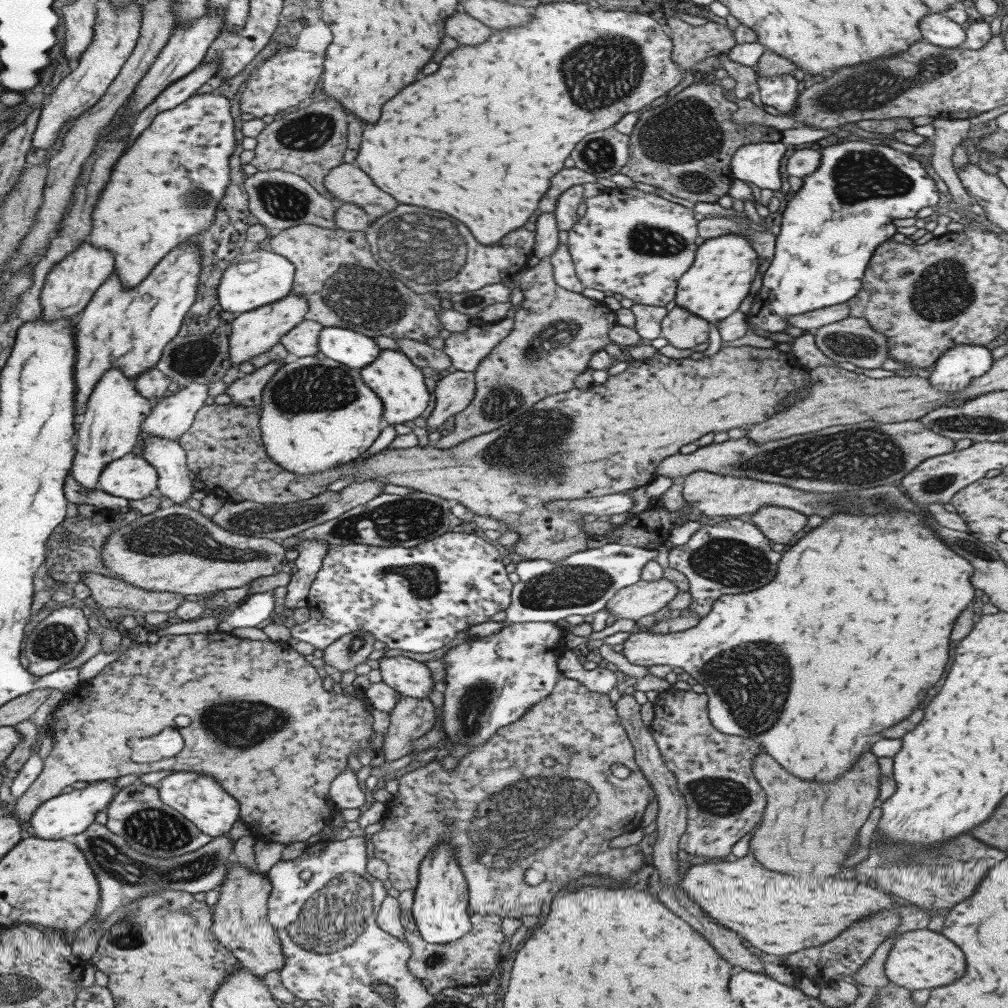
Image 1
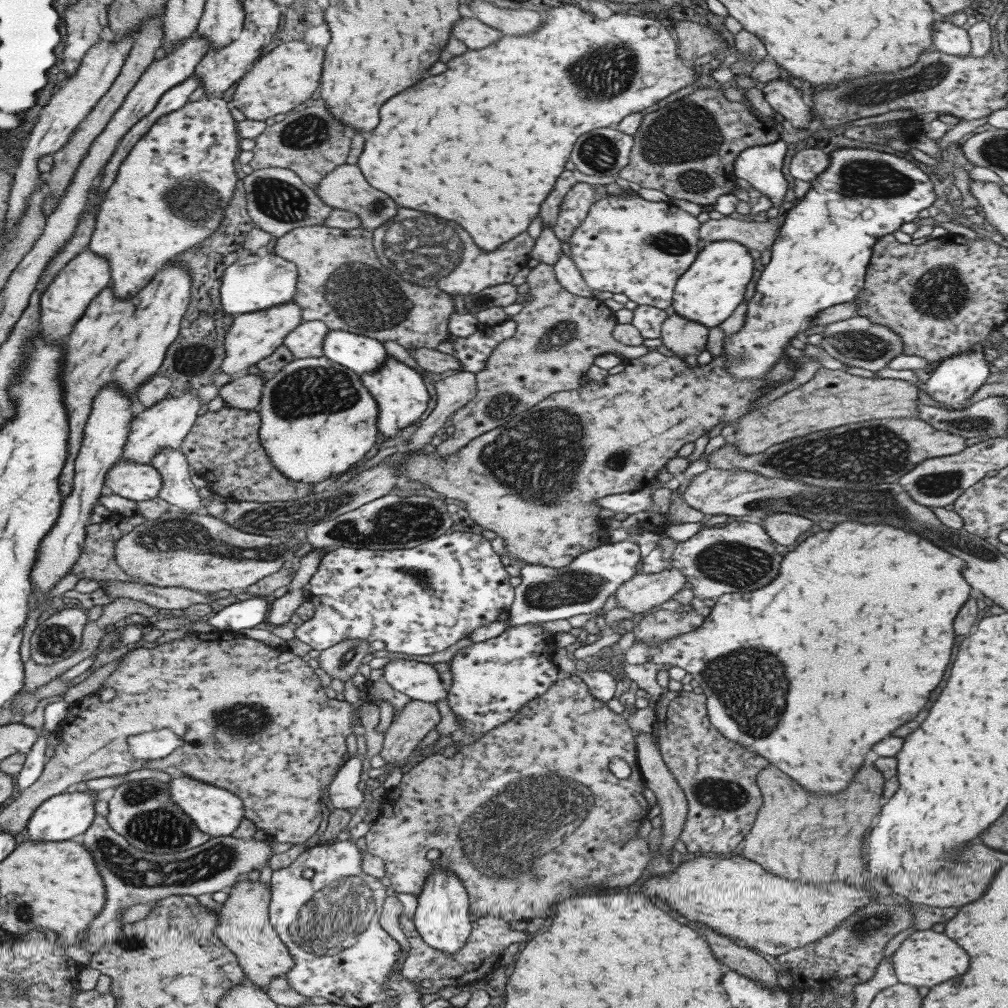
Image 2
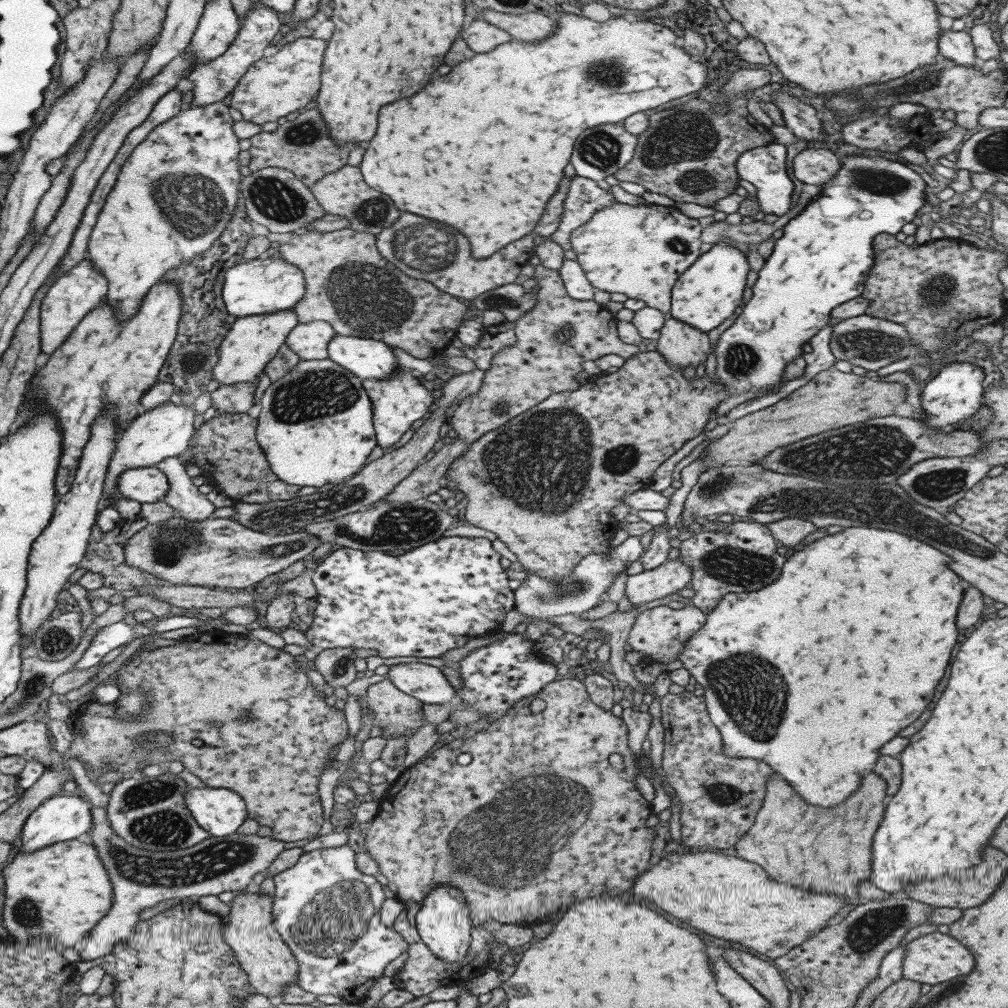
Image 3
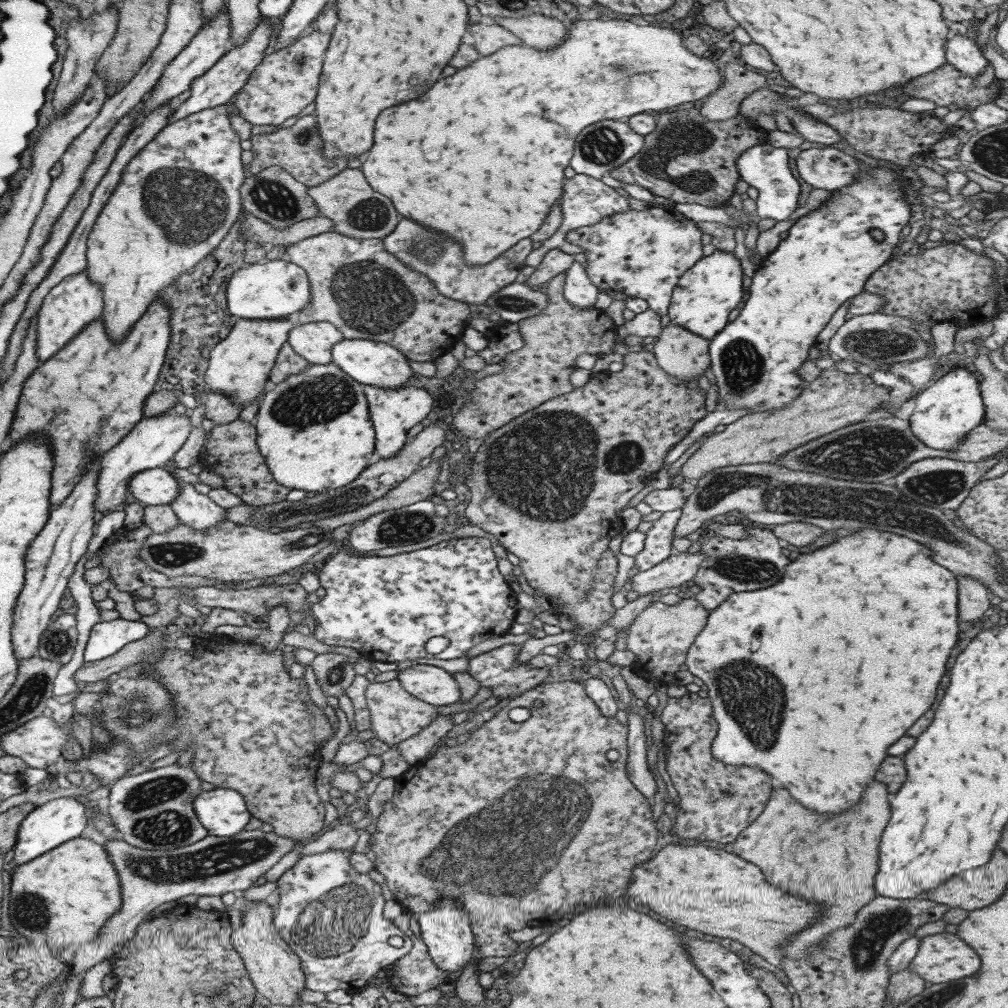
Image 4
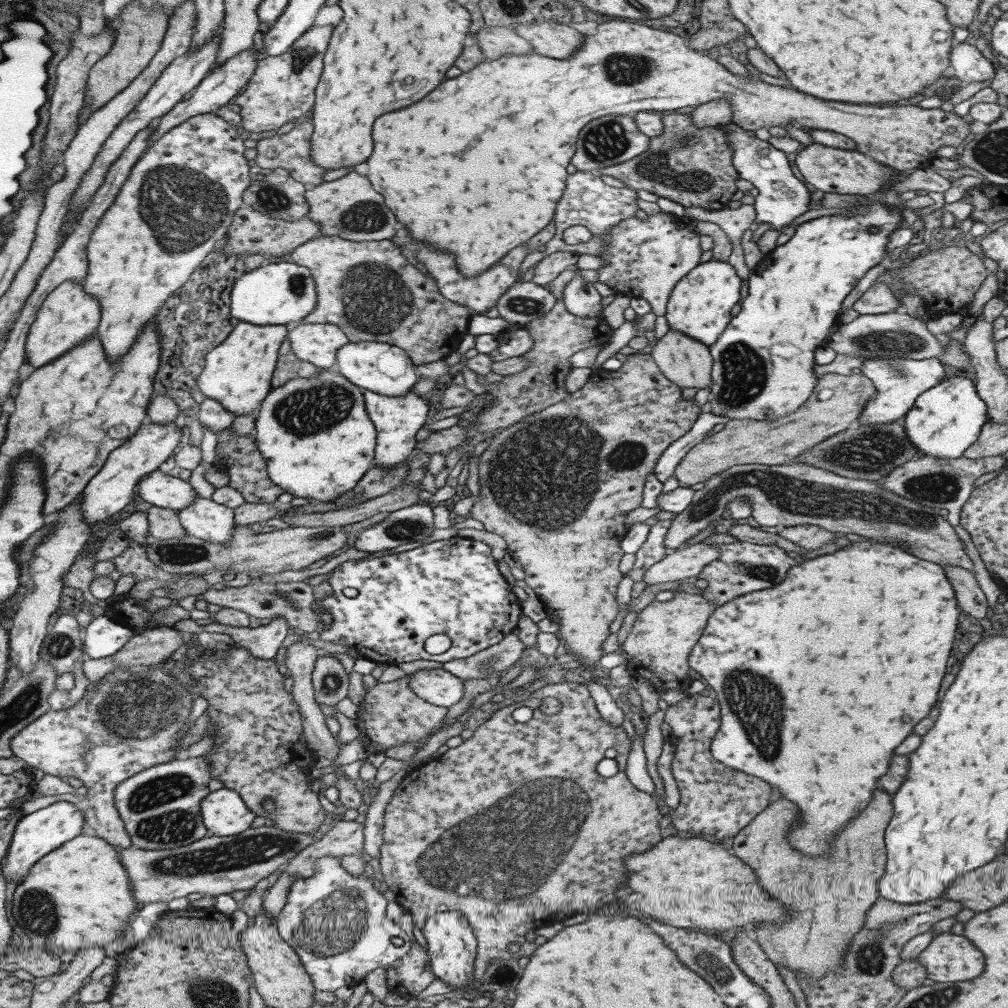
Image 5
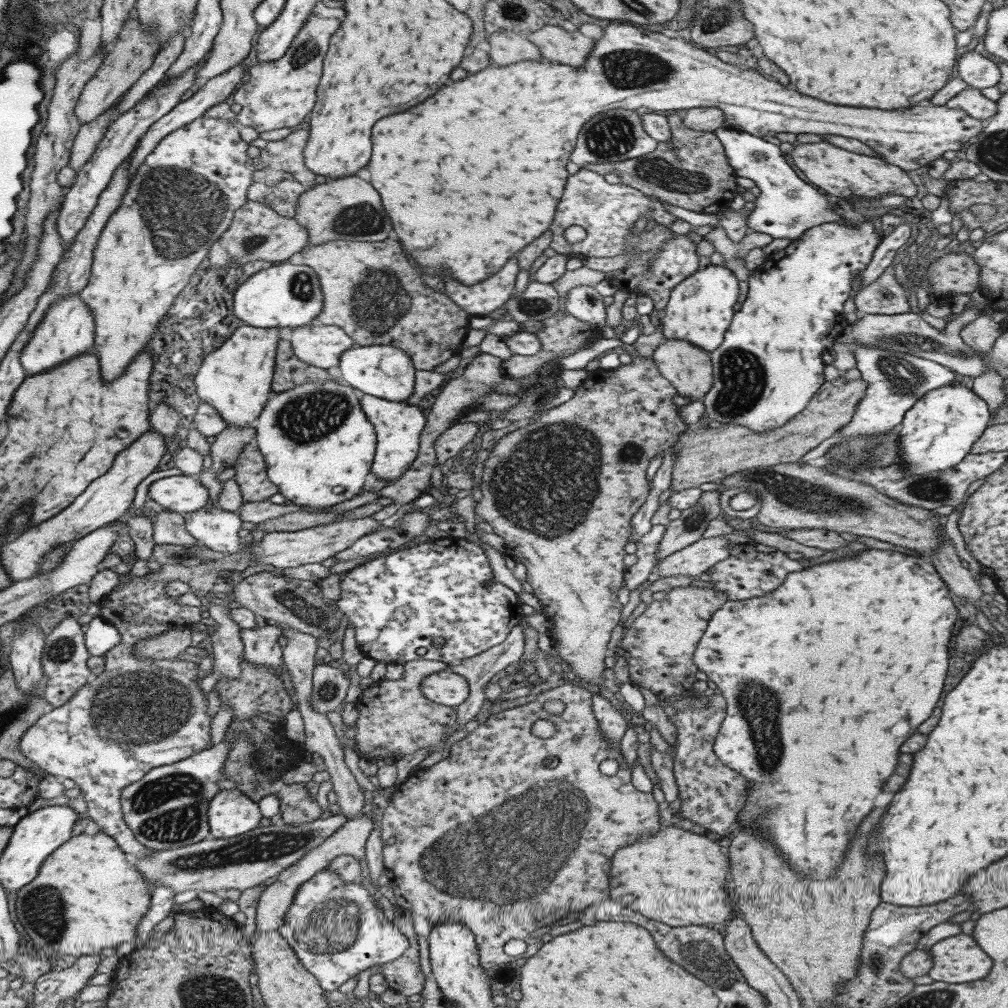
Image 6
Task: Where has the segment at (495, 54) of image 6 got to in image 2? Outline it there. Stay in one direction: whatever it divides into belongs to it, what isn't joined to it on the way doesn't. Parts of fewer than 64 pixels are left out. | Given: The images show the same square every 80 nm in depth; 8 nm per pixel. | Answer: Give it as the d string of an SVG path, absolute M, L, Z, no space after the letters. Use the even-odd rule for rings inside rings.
M461 18L461 20L457 20L453 24L451 34L471 50L479 50L495 42L503 35L498 30L479 22L476 18Z

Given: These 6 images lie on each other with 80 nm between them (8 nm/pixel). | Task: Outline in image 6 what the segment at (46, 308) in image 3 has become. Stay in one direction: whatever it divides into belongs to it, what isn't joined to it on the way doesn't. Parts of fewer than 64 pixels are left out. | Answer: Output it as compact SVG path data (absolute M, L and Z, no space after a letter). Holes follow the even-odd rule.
M78 294L57 299L46 313L43 313L37 328L31 331L19 357L21 368L27 371L27 375L38 375L51 368L57 368L59 364L67 364L67 360L73 360L77 355L91 352L94 328L93 315Z

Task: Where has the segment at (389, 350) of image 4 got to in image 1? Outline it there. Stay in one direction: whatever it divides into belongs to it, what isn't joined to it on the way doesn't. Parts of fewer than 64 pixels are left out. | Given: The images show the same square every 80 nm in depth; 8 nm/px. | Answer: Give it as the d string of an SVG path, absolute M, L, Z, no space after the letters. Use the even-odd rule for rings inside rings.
M321 327L317 348L326 358L359 370L371 364L380 352L372 338L341 327Z

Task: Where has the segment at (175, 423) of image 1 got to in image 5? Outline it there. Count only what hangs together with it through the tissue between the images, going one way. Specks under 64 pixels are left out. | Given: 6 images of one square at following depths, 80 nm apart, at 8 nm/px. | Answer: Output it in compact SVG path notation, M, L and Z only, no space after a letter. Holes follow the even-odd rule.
M148 421L141 423L133 436L107 455L104 465L84 486L82 502L78 509L88 527L94 522L103 522L105 518L109 520L113 514L117 514L125 506L130 506L138 480L157 469L169 454L174 454L182 440L181 429L175 426L173 421L167 424Z

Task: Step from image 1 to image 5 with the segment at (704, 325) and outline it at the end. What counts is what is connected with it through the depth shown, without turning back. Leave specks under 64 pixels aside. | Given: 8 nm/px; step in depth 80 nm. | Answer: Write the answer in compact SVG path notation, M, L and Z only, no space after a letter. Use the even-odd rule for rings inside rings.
M668 329L661 338L653 342L649 355L662 375L680 389L696 388L698 390L711 384L712 359L708 352L708 346L682 332Z

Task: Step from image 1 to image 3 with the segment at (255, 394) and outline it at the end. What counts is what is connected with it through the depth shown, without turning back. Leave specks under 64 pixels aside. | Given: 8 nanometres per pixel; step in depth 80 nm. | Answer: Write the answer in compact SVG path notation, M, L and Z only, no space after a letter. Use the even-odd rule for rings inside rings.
M235 383L219 385L209 393L211 406L216 409L215 414L250 413L254 404L255 383Z

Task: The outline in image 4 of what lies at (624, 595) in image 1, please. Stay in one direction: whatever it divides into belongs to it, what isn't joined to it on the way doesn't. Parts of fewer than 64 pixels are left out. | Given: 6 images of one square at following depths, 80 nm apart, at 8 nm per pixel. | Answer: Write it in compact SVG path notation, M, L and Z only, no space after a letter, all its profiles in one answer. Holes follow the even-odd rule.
M674 552L652 568L637 572L631 579L631 589L641 597L665 588L675 588L693 579L705 555Z

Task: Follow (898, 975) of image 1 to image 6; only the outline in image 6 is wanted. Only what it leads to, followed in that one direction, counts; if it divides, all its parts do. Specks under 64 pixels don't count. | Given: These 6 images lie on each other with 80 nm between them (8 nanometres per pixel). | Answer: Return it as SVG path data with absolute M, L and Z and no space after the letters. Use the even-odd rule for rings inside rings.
M963 933L939 939L928 948L928 953L930 954L932 962L931 968L928 970L928 975L931 977L931 980L940 983L957 984L957 982L979 980L991 968L991 958L977 948L977 944L973 942L971 936L965 936Z

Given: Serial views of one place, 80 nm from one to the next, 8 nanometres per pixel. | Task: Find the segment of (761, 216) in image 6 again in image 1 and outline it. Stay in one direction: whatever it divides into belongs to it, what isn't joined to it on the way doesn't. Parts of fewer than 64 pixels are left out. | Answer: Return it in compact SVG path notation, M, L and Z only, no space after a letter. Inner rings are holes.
M780 141L741 146L729 161L730 171L735 179L760 189L778 191L781 186L779 162L785 150L786 146Z

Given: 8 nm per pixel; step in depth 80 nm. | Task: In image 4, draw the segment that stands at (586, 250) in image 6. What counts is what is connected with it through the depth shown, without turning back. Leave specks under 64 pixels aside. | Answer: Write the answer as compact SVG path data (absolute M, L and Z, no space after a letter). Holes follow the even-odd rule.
M575 173L573 177L565 179L563 184L565 184L565 186L563 186L563 194L561 194L559 203L561 216L559 227L557 227L556 231L551 234L549 238L546 238L537 249L531 250L525 257L524 266L530 266L535 269L540 263L542 256L551 249L557 249L570 255L581 252L578 246L569 244L565 240L569 231L579 227L593 226L593 224L605 220L607 216L615 216L615 214L621 214L621 212L627 212L627 210L630 209L625 201L625 197L620 196L614 188L601 183L597 178L587 176L586 174Z

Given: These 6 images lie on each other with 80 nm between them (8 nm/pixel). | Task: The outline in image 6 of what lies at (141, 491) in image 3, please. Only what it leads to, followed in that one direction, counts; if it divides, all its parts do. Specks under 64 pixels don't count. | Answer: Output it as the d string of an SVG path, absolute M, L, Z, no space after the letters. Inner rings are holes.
M174 475L159 478L147 488L147 499L153 500L166 510L174 513L190 513L207 504L208 490L197 480L197 476Z

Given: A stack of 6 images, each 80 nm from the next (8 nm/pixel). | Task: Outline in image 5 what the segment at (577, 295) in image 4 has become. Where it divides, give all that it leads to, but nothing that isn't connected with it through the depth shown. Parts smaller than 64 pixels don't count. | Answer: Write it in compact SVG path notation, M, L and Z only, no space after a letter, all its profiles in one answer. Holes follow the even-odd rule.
M574 270L573 278L562 290L564 307L575 316L599 317L602 312L599 301L602 297L595 291L593 283L585 280L580 271Z

